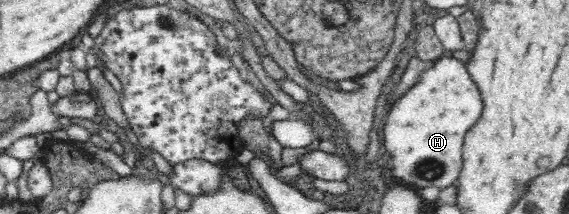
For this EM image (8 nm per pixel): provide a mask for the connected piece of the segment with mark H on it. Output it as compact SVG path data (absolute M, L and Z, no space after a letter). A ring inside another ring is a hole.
M441 55L429 65L419 82L391 106L385 118L385 148L397 158L390 161L394 176L418 187L445 188L456 184L463 170L463 146L467 132L483 116L483 95L468 70L468 63Z

